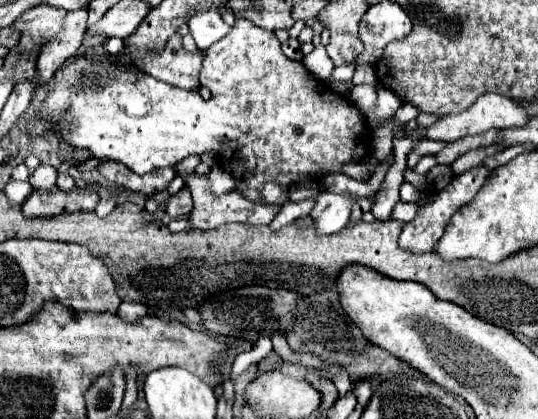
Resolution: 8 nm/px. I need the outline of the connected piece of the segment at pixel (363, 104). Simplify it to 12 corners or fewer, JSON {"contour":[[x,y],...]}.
{"contour":[[355,86],[349,102],[363,114],[377,102],[375,86]]}

